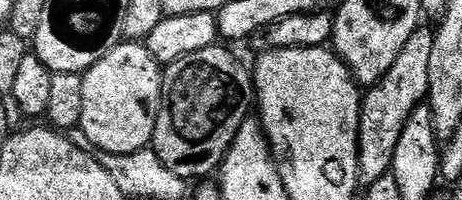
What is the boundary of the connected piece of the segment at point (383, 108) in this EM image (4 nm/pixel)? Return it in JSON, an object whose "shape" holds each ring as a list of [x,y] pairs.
{"shape":[[[419,26],[415,33],[411,33],[395,65],[391,65],[384,77],[364,92],[357,146],[359,179],[362,184],[374,183],[379,181],[379,177],[390,174],[395,145],[399,145],[399,136],[403,134],[403,125],[407,125],[407,117],[411,117],[411,113],[415,113],[415,109],[429,98],[431,49],[435,49],[435,31],[432,26],[428,26]]]}

